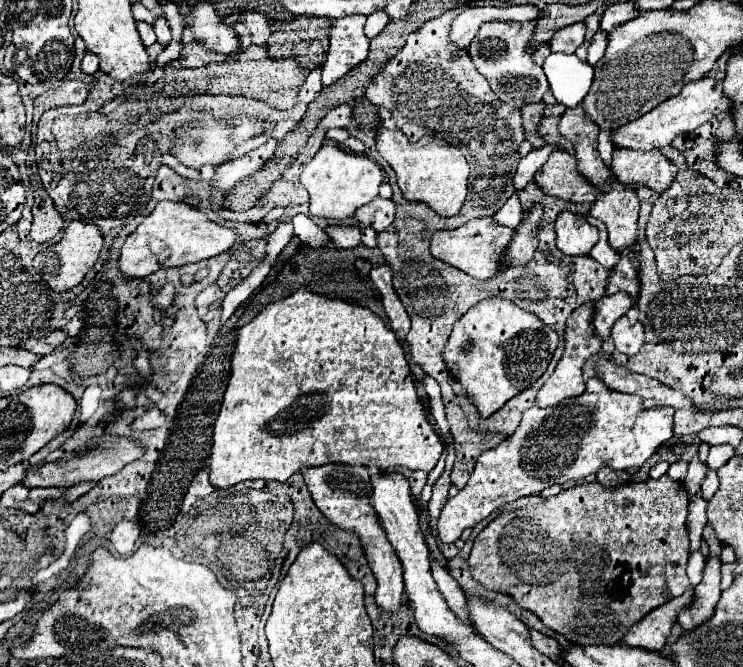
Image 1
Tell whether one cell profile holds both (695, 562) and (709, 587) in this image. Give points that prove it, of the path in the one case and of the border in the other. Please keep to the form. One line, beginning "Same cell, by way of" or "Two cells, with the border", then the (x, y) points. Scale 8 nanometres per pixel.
Two cells, with the border (691, 588), (695, 588), (700, 583), (700, 580), (702, 580), (703, 567), (706, 558)

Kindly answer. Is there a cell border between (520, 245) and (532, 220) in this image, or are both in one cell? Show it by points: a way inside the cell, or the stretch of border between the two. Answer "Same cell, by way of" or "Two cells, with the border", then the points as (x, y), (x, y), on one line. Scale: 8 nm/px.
Same cell, by way of (527, 233)

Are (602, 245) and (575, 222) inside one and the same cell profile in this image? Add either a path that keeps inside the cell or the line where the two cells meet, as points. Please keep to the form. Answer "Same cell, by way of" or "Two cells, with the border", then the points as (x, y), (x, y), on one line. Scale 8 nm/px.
Two cells, with the border (586, 215), (587, 219), (594, 226), (597, 226), (599, 228), (599, 240), (597, 241), (597, 243)

